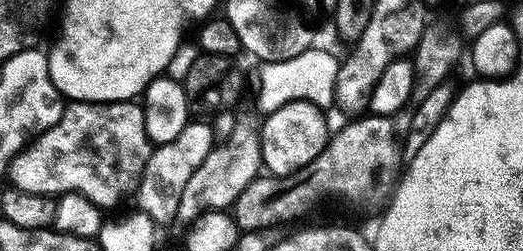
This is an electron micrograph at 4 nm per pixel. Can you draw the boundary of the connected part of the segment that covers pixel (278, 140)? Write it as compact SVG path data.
M295 100L264 116L265 124L260 124L261 161L264 170L271 175L290 175L303 165L315 161L331 138L326 112L306 100Z

